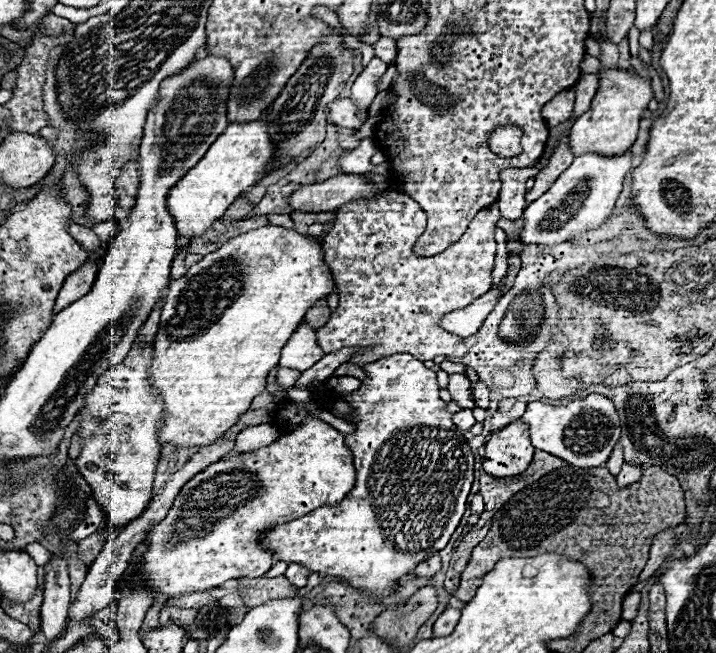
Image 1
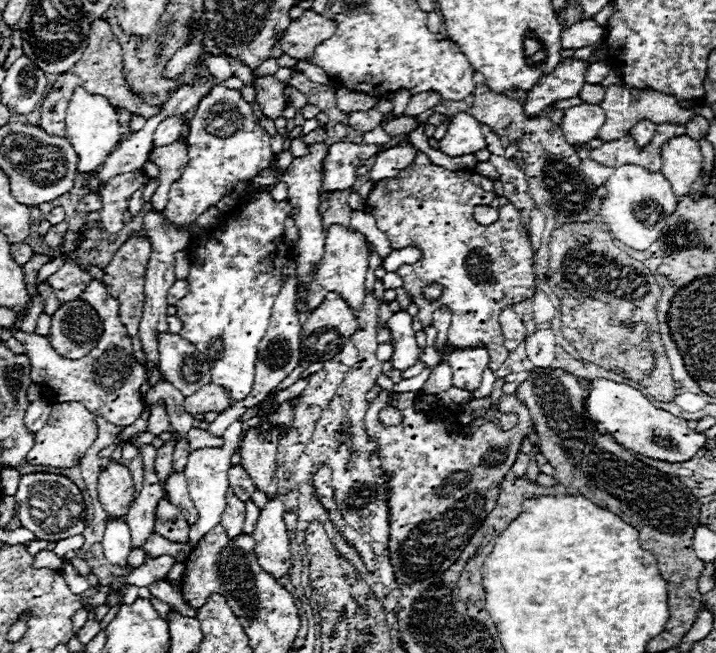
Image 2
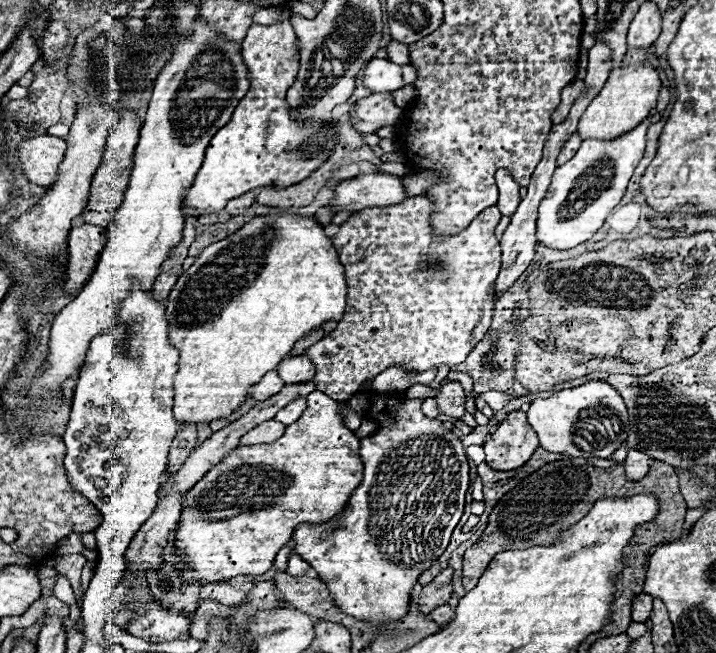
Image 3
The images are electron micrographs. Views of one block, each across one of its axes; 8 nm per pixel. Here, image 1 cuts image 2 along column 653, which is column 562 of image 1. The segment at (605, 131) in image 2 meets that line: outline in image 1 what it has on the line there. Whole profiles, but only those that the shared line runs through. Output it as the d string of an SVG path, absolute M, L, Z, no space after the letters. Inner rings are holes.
M574 88L562 90L558 96L554 96L544 108L542 108L542 118L546 124L552 128L560 124L562 120L568 120L574 108Z

